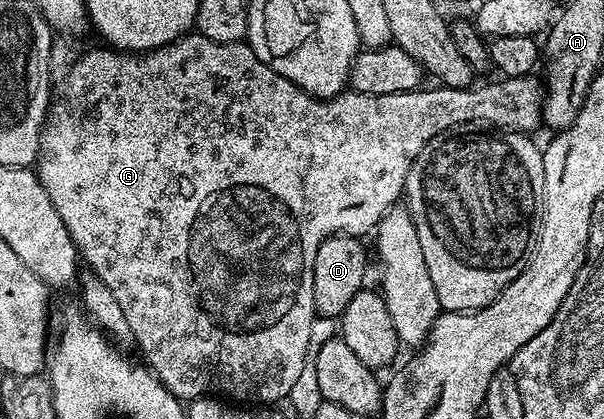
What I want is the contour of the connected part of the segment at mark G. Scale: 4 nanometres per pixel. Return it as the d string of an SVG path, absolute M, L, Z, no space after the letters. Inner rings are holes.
M184 35L178 41L172 41L170 45L162 45L160 49L150 49L148 53L136 53L134 55L122 51L116 51L110 47L102 47L103 49L91 49L87 54L76 56L75 65L67 72L67 76L62 78L63 97L56 96L53 104L47 114L47 123L43 126L43 134L39 140L39 156L37 158L37 176L47 194L53 203L53 207L57 207L57 215L61 215L61 219L65 223L65 227L69 231L69 235L73 239L76 250L82 259L82 262L101 279L101 283L105 283L105 287L109 287L109 291L113 291L113 295L117 299L117 304L121 307L121 312L125 314L125 319L129 322L129 331L133 331L135 336L134 344L139 345L143 351L146 368L158 377L159 381L184 403L190 403L196 397L206 397L208 395L218 395L223 399L230 399L235 403L275 403L271 401L279 401L290 398L293 383L297 383L297 378L301 376L301 367L305 367L305 359L307 358L307 348L309 347L309 327L313 323L313 319L317 316L315 304L313 303L313 259L317 259L317 247L321 247L321 243L325 238L332 235L346 235L349 237L362 238L363 233L370 234L372 230L379 224L379 220L393 208L394 205L404 196L407 188L407 176L409 175L409 167L415 162L415 156L424 149L434 137L441 134L454 131L460 127L471 127L478 123L483 127L494 127L497 129L510 129L513 133L521 133L524 135L534 134L534 129L540 127L543 120L543 99L545 94L544 86L541 84L540 78L535 75L526 77L503 77L495 81L492 85L479 85L468 87L466 89L454 89L448 85L442 87L434 87L435 89L425 89L426 87L418 87L409 90L407 93L399 94L363 94L354 91L344 91L337 97L328 97L320 99L311 97L301 87L297 87L289 79L285 79L281 75L277 75L277 71L273 71L273 67L269 67L265 63L261 63L261 59L257 59L257 55L251 50L250 45L246 43L228 43L226 41L214 41L208 37L200 37L198 35Z

